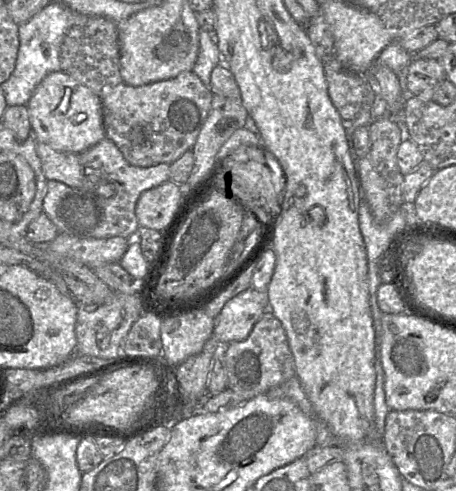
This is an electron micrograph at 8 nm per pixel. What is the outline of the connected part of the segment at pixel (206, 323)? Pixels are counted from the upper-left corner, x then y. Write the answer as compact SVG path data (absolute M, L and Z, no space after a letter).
M203 310L162 319L160 366L172 372L187 358L199 354L213 335L214 322L215 318Z

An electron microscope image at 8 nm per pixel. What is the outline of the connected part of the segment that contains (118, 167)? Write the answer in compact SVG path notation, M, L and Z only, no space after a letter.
M107 137L78 154L78 159L87 176L97 177L112 183L115 187L115 194L110 198L104 198L59 181L48 180L42 212L54 223L59 233L82 238L122 237L129 239L140 228L135 214L136 203L140 195L169 181L170 165L132 166L125 160L116 145Z

